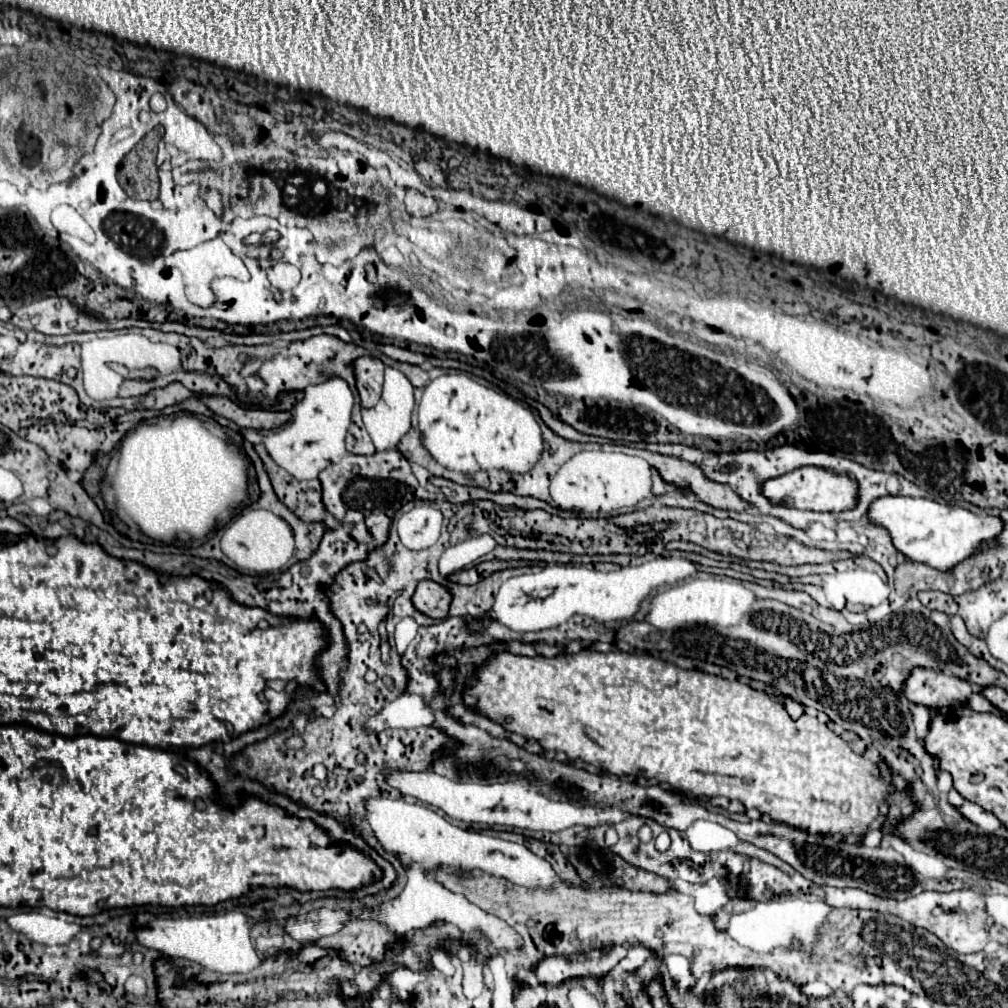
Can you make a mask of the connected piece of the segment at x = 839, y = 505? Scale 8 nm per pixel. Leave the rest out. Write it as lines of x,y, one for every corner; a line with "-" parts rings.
801,467
783,477
769,479
763,483
763,493
775,503
783,503
795,509
839,513
857,505
857,481
853,481
849,475
839,475
823,467

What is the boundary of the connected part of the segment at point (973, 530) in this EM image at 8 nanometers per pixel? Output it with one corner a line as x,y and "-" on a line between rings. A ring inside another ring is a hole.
887,495
877,499
869,509
869,517
891,533
897,551
913,561
927,563
939,571
951,571
965,559
995,547
997,537
1005,527
1005,521
1001,521
1001,517
977,515
963,507
941,505
933,499
913,499
903,495

